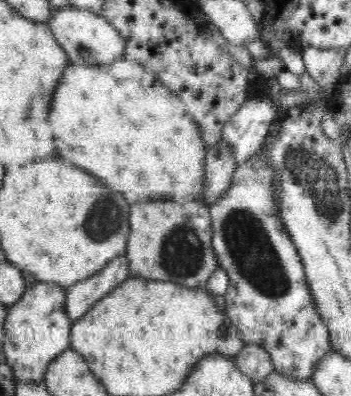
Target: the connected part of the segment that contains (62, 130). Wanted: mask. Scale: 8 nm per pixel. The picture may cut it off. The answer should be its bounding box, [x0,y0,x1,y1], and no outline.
[49,58,207,202]

